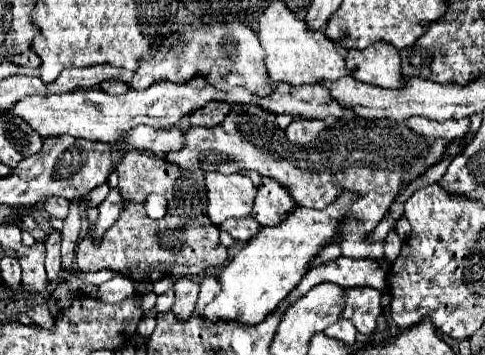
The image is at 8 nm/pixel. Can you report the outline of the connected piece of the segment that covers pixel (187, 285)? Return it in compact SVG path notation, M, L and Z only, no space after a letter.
M178 279L174 283L174 293L176 293L176 301L172 305L172 313L176 319L188 321L196 309L198 283L194 283L190 279Z

